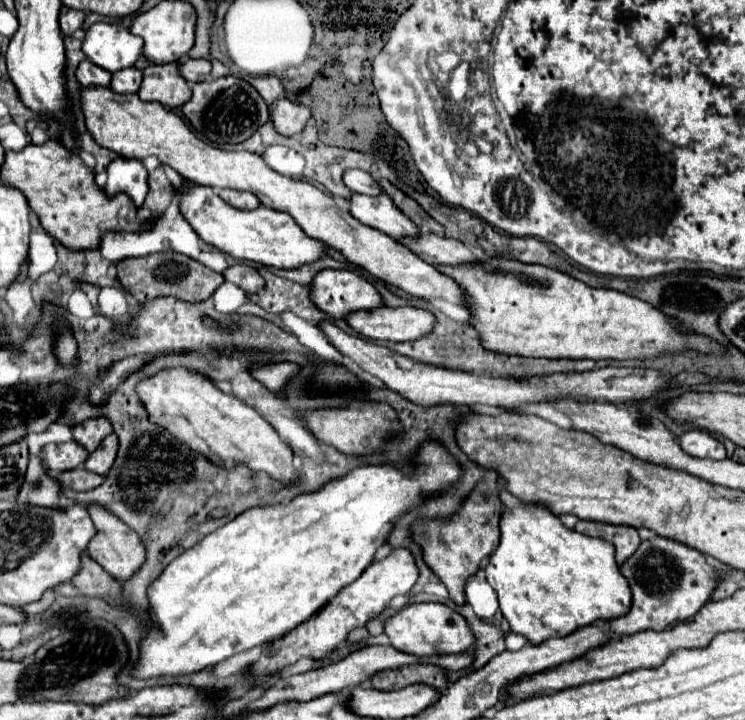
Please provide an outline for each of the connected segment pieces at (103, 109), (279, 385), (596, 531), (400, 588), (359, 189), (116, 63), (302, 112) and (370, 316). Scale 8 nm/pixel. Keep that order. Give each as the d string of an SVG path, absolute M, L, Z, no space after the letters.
M89 87L83 89L83 113L87 129L101 147L111 149L127 159L145 159L155 155L163 165L171 167L183 179L193 183L249 191L257 195L261 205L289 213L311 239L319 239L327 247L339 251L349 263L363 267L377 279L399 287L413 297L443 297L451 303L463 305L463 291L455 287L453 279L447 279L447 275L439 273L415 253L407 251L407 247L403 247L399 241L359 223L347 211L341 211L331 195L323 193L311 183L287 179L275 173L257 153L223 151L199 141L185 121L163 105L143 103L137 95L117 95L109 87Z
M279 363L279 365L267 365L267 367L255 367L253 375L257 381L261 381L271 391L283 391L289 377L297 371L293 363Z
M579 521L575 525L575 531L613 543L615 545L615 561L619 565L623 565L641 543L637 529L627 527L627 525L607 525L607 523L595 523L595 521Z
M403 547L393 549L385 559L371 563L371 567L367 567L367 571L363 571L363 575L355 579L355 583L343 587L343 591L339 591L339 595L335 595L331 603L323 605L323 611L311 615L307 623L301 623L299 627L295 627L295 631L291 631L291 635L285 635L283 639L275 641L273 647L263 651L263 655L253 663L253 675L269 675L281 671L283 667L299 661L301 657L309 659L325 657L327 653L337 649L341 641L347 639L351 629L361 627L371 617L379 615L395 595L409 593L411 587L417 583L417 579L419 579L419 569L413 553Z
M349 169L343 173L343 183L353 191L361 195L381 195L379 183L367 173L359 169Z
M95 23L85 31L81 51L101 69L115 73L133 67L141 57L143 41L115 23Z
M289 99L273 101L269 107L269 113L271 113L271 121L275 125L275 131L283 137L293 137L293 135L301 133L313 115L309 107L305 107L301 103L293 103Z
M377 307L371 311L353 311L345 315L347 325L365 339L373 341L413 341L431 331L433 313L415 307Z

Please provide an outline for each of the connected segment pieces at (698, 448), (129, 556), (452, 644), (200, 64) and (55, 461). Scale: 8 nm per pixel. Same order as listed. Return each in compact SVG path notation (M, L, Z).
M691 429L685 431L681 437L681 447L683 451L687 451L689 455L695 457L709 457L709 459L725 459L725 445L721 441L717 441L711 433L703 431L703 429Z
M87 505L87 511L89 511L89 515L97 527L97 535L95 535L95 539L91 539L89 549L87 549L89 557L95 559L117 581L131 579L141 569L141 565L145 563L145 545L143 545L141 537L133 529L129 529L119 517L109 513L105 507Z
M413 603L399 609L393 617L385 621L383 633L389 637L391 645L399 651L413 655L443 655L443 653L463 653L473 647L475 637L467 621L443 603Z
M183 57L179 63L179 73L183 79L187 79L189 83L197 83L197 81L207 81L209 79L209 71L211 71L211 63L207 59L191 59L191 57Z
M75 441L67 443L49 443L41 451L41 461L51 471L67 471L75 467L83 467L83 459L87 459L87 451L79 447Z

